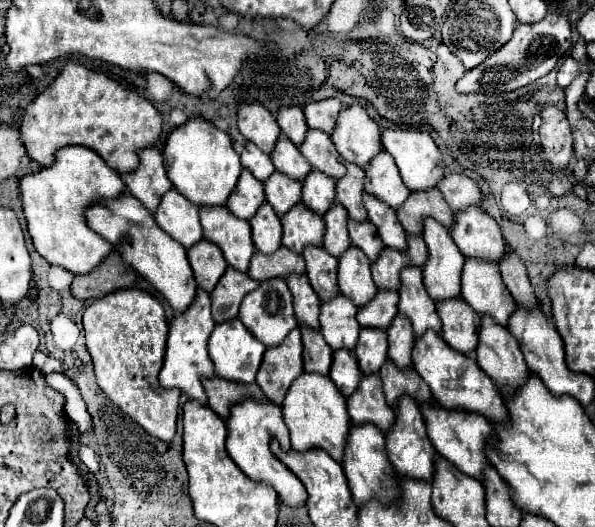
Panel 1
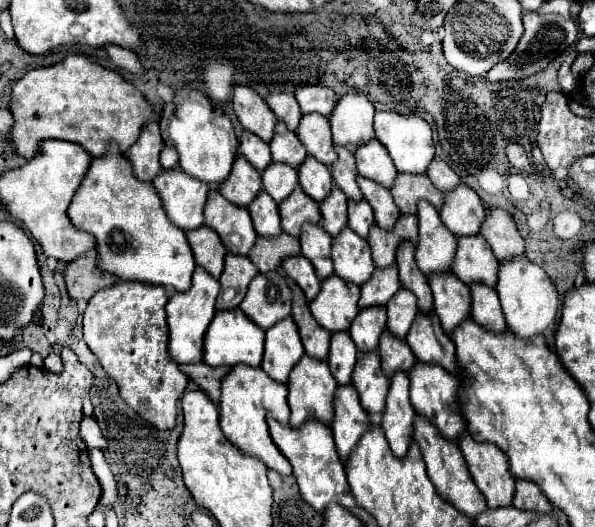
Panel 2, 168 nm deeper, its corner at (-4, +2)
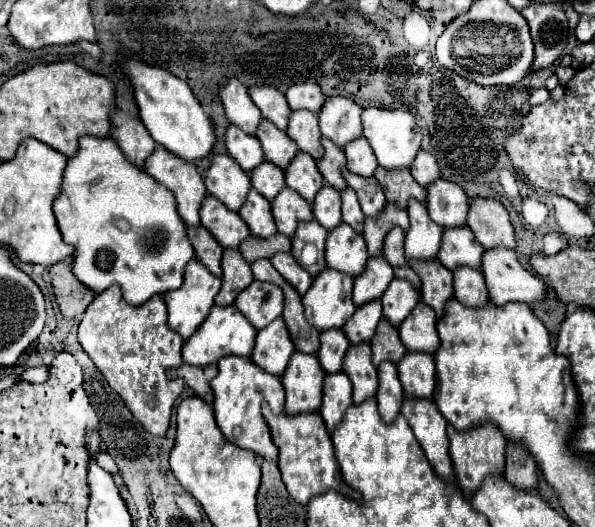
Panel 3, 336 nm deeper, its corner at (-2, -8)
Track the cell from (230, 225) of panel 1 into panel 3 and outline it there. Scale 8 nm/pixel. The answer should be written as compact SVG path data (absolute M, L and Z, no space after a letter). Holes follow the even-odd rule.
M206 196L204 204L200 206L200 224L208 228L224 248L238 248L240 242L250 234L240 214L228 210L214 196Z

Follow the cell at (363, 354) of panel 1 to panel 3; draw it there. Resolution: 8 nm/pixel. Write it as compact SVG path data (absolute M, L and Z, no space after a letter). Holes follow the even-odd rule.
M372 300L368 304L362 304L356 308L352 318L344 324L344 334L348 336L350 344L370 342L370 338L376 332L376 326L382 318L382 304L380 300Z

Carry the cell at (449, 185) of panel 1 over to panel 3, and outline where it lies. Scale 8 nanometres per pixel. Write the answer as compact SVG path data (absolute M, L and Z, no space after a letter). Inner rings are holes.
M420 150L414 158L414 162L410 164L410 172L414 176L414 180L422 186L428 186L432 180L438 180L440 178L440 170L438 170L438 164L434 160L434 156L426 150Z

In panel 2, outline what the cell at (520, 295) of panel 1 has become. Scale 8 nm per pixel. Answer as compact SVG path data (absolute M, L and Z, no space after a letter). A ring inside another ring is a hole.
M488 210L486 222L484 222L480 234L488 240L494 256L500 262L526 254L524 240L520 236L512 216L504 210Z

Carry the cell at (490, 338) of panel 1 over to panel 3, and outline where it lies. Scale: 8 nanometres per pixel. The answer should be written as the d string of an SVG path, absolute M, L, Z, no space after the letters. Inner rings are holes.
M456 268L454 270L454 296L466 306L482 306L488 300L488 290L484 284L482 272L474 268Z

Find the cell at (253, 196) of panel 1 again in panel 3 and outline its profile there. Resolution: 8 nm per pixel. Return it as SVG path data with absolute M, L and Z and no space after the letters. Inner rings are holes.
M228 154L212 156L210 168L204 174L204 184L208 194L216 196L228 210L236 212L240 210L240 204L244 204L244 198L252 186L248 172L244 172Z

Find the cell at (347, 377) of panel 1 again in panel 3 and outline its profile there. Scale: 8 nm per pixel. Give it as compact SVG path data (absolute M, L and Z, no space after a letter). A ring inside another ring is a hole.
M328 330L320 334L320 348L318 348L318 360L322 368L330 374L338 372L342 368L342 358L348 350L350 342L344 336L342 330Z

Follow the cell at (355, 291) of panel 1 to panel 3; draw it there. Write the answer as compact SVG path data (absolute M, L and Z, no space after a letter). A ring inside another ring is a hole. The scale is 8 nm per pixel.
M338 224L326 238L326 266L358 276L368 260L366 242L362 234L352 232L348 224Z

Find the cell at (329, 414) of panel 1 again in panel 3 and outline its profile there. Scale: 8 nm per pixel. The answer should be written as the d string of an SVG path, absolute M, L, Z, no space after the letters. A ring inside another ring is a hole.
M298 350L292 354L282 374L288 414L316 412L320 408L324 374L316 354L304 354Z

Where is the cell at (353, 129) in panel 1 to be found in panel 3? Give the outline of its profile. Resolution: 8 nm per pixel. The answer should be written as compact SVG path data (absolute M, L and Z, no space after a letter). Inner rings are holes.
M344 96L326 98L318 114L322 136L330 138L336 146L344 148L344 144L362 136L360 112L362 112L362 106L358 106L350 98L344 98Z

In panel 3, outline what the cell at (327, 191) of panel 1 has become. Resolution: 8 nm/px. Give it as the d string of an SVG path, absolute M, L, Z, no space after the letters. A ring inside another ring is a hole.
M304 152L296 154L296 160L292 160L286 166L284 176L286 176L286 186L290 186L292 190L296 190L310 204L314 202L316 192L324 186L324 178L320 176L320 172L316 168L314 158L306 156Z

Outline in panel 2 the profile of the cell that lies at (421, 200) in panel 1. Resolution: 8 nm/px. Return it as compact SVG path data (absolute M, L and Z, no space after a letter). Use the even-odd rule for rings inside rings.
M398 174L390 192L402 214L416 214L418 200L428 200L436 210L442 210L444 204L444 194L438 192L438 188L430 182L428 176Z

